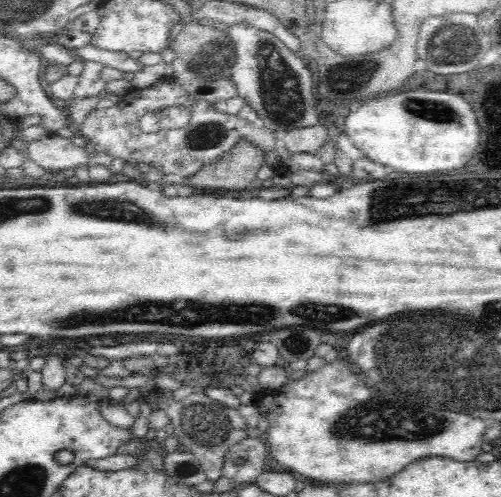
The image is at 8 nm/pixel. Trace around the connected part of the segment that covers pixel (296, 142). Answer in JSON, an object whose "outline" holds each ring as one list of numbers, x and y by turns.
{"outline":[[314,124,306,128,285,130,283,138,286,150,292,154,316,153,327,141,327,128,323,124]]}

